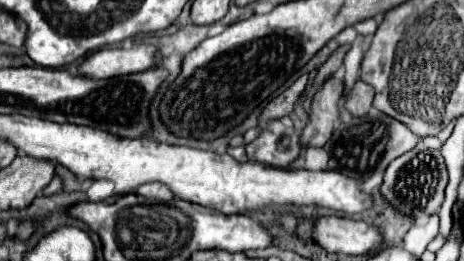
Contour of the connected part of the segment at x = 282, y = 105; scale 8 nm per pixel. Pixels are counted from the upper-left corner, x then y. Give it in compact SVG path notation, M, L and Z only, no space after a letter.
M308 74L300 76L286 92L282 92L282 94L276 96L270 104L266 104L266 108L264 108L262 114L260 114L260 126L268 124L270 120L276 120L276 118L282 118L282 116L292 114L294 104L298 102L298 98L302 96L302 92L304 92L304 88L306 88L306 82L308 82Z

